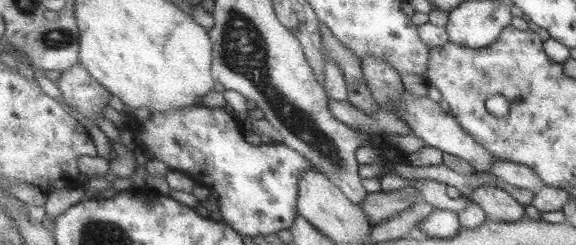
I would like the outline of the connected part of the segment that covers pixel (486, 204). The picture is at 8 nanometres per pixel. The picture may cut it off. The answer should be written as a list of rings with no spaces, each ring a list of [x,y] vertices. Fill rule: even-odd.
[[[490,183],[477,187],[469,198],[479,205],[486,218],[493,222],[515,222],[525,217],[523,205],[519,205],[511,195]]]

